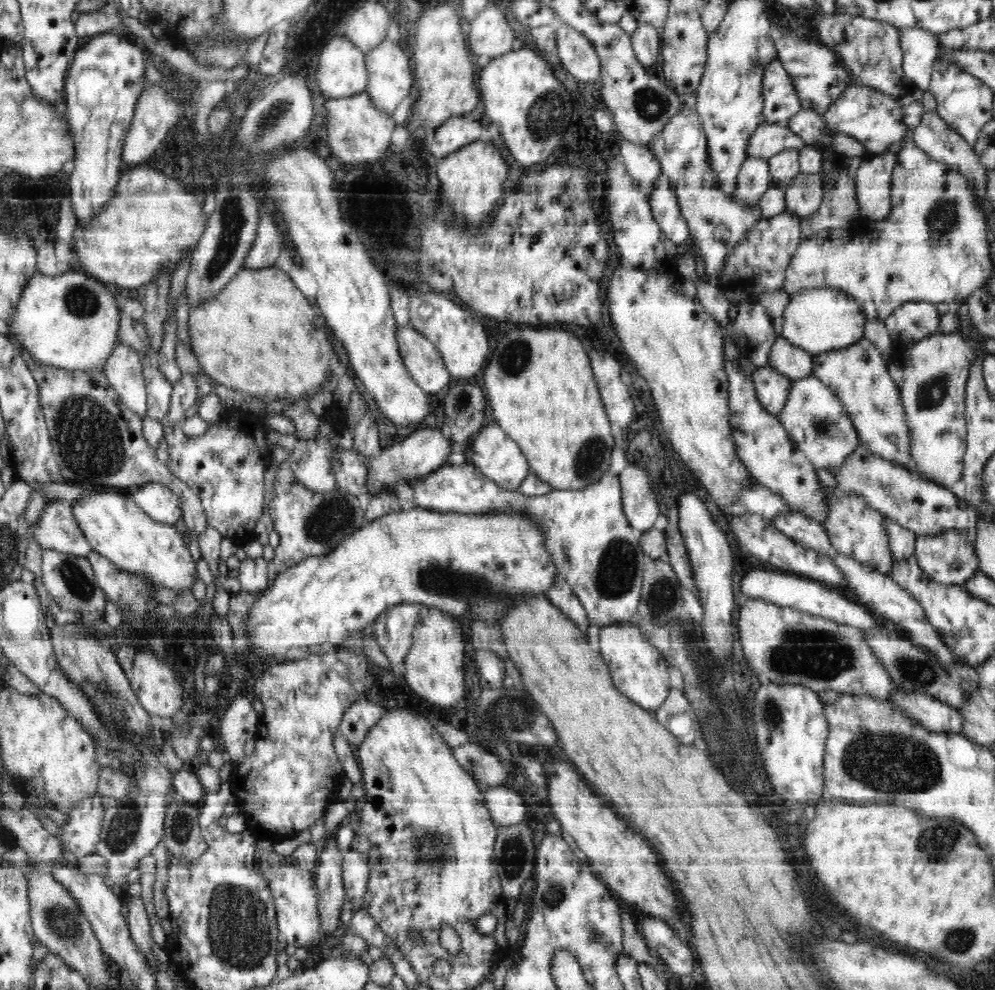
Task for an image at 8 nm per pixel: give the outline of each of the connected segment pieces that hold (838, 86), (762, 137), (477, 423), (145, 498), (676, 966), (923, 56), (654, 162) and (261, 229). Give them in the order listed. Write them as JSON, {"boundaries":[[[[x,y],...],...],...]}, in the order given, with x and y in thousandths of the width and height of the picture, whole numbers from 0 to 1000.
{"boundaries":[[[[777,25],[774,37],[782,52],[782,61],[786,62],[788,70],[792,72],[792,78],[798,84],[798,90],[804,98],[807,111],[818,111],[828,116],[833,108],[844,99],[848,91],[857,85],[852,70],[848,68],[844,58],[834,47],[826,43],[810,41],[803,38],[799,32],[782,25]]],[[[767,124],[753,140],[753,145],[751,148],[751,157],[756,161],[764,161],[771,163],[776,158],[784,156],[784,154],[790,152],[803,152],[807,149],[809,144],[806,139],[802,138],[802,135],[796,135],[794,129],[789,125],[784,124]]],[[[475,388],[450,392],[446,404],[445,429],[448,441],[454,443],[456,455],[462,455],[472,445],[472,440],[488,428],[488,400]]],[[[157,486],[134,493],[130,500],[137,506],[143,517],[156,526],[177,529],[183,524],[182,505],[177,498]]],[[[661,926],[648,927],[645,931],[644,945],[651,958],[659,960],[675,982],[693,984],[695,974],[699,971],[695,960],[685,949],[679,940],[673,938]]],[[[923,27],[905,29],[905,46],[907,47],[907,52],[909,52],[909,75],[912,77],[913,81],[920,85],[921,89],[926,91],[927,94],[934,91],[938,65],[943,59],[945,48],[942,35],[936,33],[934,30]]],[[[619,142],[617,152],[627,159],[631,176],[653,197],[664,175],[663,163],[651,148],[635,143]]],[[[271,212],[265,213],[260,222],[257,242],[249,255],[245,271],[261,273],[265,270],[275,270],[284,249],[279,221],[271,215]]]]}

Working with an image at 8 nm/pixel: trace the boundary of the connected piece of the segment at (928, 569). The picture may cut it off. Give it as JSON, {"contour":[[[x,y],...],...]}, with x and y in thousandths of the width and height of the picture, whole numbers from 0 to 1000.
{"contour":[[[951,534],[950,538],[939,541],[922,542],[919,562],[923,565],[923,574],[927,575],[927,579],[931,579],[931,583],[935,583],[935,586],[943,588],[944,591],[969,591],[984,577],[982,558],[971,549],[971,540],[959,534]]]}

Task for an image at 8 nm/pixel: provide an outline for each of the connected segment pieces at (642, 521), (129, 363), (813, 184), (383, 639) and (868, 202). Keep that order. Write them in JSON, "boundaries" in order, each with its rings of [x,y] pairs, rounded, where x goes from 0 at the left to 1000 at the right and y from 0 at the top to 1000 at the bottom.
{"boundaries":[[[[637,470],[629,472],[622,479],[625,492],[625,514],[635,535],[641,540],[655,534],[661,520],[666,518],[666,511],[653,493],[649,477]]],[[[119,346],[103,375],[121,403],[137,418],[144,420],[148,414],[148,395],[142,360],[143,357],[132,349]]],[[[823,173],[820,176],[803,175],[797,181],[794,188],[790,188],[789,197],[790,213],[794,213],[794,215],[802,217],[804,220],[818,216],[818,214],[821,214],[827,201],[827,181],[825,174]]],[[[404,610],[388,616],[376,632],[376,644],[396,675],[404,674],[415,649],[414,636],[424,612]]],[[[887,153],[877,156],[861,176],[862,210],[872,224],[888,222],[894,216],[895,176],[902,156]]]]}

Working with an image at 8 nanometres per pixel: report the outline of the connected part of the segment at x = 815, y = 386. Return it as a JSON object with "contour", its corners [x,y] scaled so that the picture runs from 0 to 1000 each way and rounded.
{"contour":[[[817,376],[797,385],[793,402],[782,419],[799,451],[819,473],[842,473],[863,453],[862,435],[856,429],[846,405]]]}

